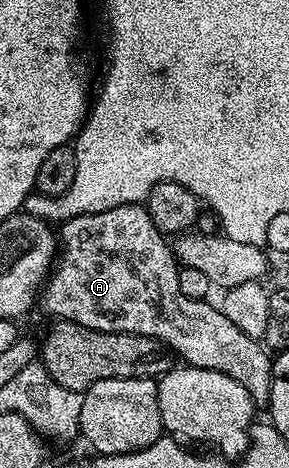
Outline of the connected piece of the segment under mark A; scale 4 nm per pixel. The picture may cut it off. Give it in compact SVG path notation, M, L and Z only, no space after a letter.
M128 203L103 213L74 215L60 224L59 258L40 292L39 303L51 314L57 315L53 317L83 325L87 329L155 337L155 341L162 343L170 352L177 351L182 364L223 373L231 377L231 381L239 381L239 385L251 393L254 404L268 404L273 384L273 359L270 352L258 340L242 333L232 321L227 321L220 306L213 304L212 307L212 302L183 297L179 289L178 266L166 236L151 221L148 206Z

